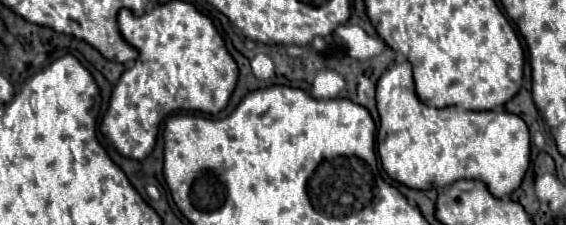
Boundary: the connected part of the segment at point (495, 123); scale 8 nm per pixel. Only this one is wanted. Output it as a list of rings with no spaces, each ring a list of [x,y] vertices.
[[[401,62],[383,72],[377,82],[377,112],[379,112],[379,132],[377,132],[377,152],[381,158],[383,170],[391,180],[413,188],[427,190],[445,184],[453,184],[457,180],[481,180],[495,198],[505,198],[513,190],[519,188],[527,168],[529,168],[529,130],[525,122],[507,112],[471,112],[459,106],[449,106],[443,110],[429,108],[419,102],[413,88],[411,64]]]

